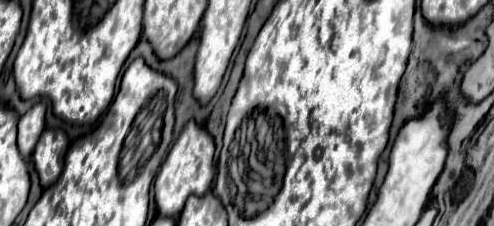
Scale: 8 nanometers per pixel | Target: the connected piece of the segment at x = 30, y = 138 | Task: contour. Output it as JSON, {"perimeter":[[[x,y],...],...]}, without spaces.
{"perimeter":[[[35,104],[25,116],[19,118],[19,124],[17,124],[17,146],[21,150],[21,156],[25,160],[31,158],[33,154],[33,148],[41,136],[45,128],[45,106],[43,104]]]}

